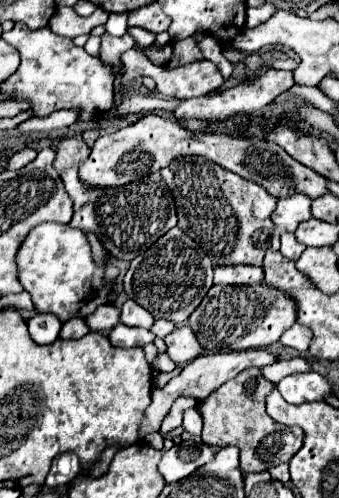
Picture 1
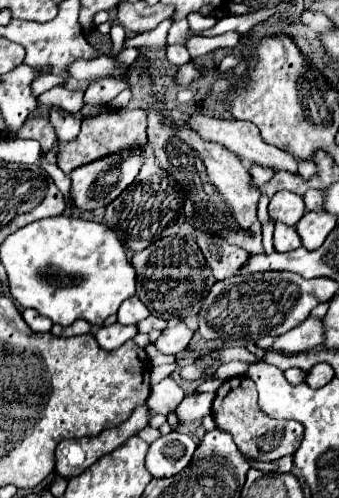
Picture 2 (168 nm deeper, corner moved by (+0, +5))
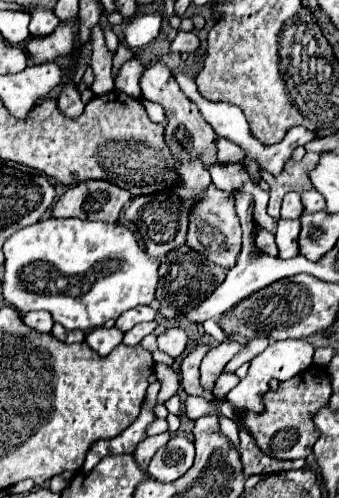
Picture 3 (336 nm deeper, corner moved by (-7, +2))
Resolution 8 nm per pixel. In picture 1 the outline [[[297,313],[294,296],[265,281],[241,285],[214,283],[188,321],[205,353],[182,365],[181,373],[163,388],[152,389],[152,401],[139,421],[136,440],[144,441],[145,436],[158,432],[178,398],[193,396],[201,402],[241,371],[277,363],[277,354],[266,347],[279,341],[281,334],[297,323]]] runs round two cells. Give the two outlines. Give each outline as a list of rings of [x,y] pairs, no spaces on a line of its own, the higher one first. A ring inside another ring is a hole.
[[[214,283],[189,317],[188,325],[204,351],[231,352],[266,348],[279,341],[285,330],[297,323],[294,296],[269,283],[223,285]]]
[[[266,348],[231,352],[206,351],[201,356],[195,358],[195,360],[187,363],[187,365],[182,365],[183,370],[181,370],[181,373],[175,376],[175,378],[172,378],[172,380],[169,380],[163,388],[154,387],[152,389],[152,401],[148,408],[145,409],[144,416],[139,421],[136,440],[144,441],[145,436],[158,432],[165,416],[168,415],[173,403],[177,401],[178,398],[193,396],[198,402],[201,402],[210,396],[212,392],[216,392],[217,388],[223,386],[225,382],[235,378],[241,371],[252,367],[259,369],[262,366],[277,363],[279,360],[277,354],[273,354],[273,352],[270,352]]]

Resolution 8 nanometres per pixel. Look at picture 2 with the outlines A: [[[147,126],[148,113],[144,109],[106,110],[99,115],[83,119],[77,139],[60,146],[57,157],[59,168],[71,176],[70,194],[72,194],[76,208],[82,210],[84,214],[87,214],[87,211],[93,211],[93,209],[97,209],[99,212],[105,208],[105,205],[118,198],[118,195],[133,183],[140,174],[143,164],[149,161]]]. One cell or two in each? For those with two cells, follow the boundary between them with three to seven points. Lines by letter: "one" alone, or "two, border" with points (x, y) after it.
A: two, border (146, 148), (140, 145), (133, 145), (126, 149), (118, 150), (77, 166), (70, 174)

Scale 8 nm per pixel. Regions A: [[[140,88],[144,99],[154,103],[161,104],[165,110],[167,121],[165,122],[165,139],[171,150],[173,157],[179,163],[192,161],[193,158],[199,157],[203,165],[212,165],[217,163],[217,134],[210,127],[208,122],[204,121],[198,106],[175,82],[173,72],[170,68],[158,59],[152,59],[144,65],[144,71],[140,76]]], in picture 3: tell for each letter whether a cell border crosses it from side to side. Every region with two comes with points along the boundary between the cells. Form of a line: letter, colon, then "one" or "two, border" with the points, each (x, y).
A: one

